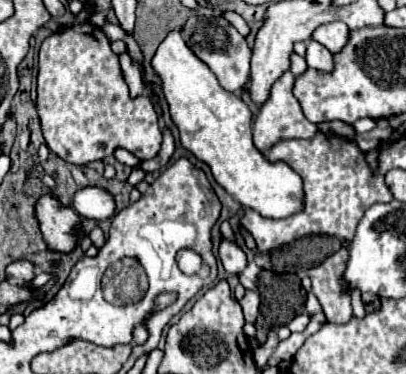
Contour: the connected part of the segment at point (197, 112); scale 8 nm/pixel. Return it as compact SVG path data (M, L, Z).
M170 32L166 36L166 40L158 46L156 56L152 58L152 66L158 72L158 76L162 78L164 96L170 106L170 116L180 130L182 146L186 150L190 150L198 160L202 160L210 166L216 182L236 202L240 202L244 208L256 210L264 218L274 218L274 220L288 218L292 214L298 214L298 210L302 210L302 206L304 206L302 178L286 162L282 162L282 160L270 162L264 156L264 152L260 152L254 146L254 142L252 142L252 112L250 112L248 104L218 84L214 72L186 46L180 32Z

